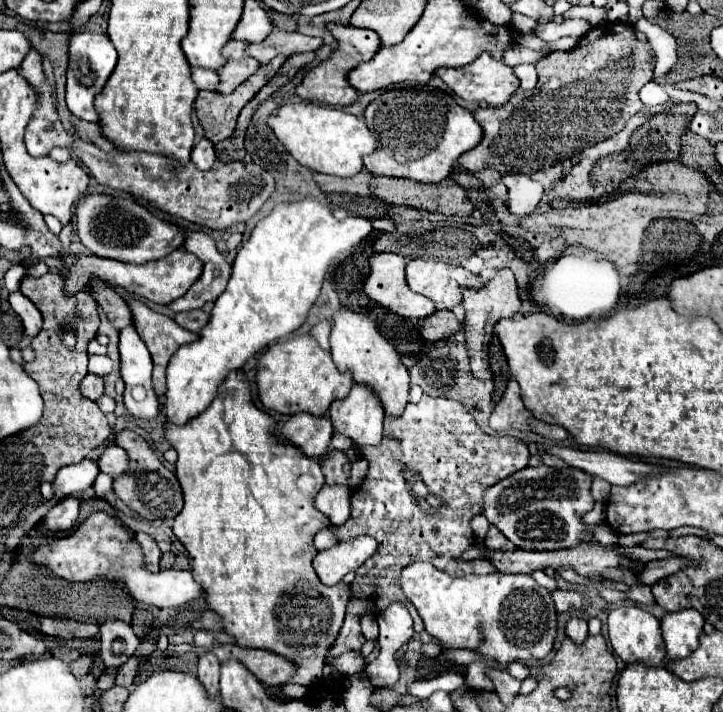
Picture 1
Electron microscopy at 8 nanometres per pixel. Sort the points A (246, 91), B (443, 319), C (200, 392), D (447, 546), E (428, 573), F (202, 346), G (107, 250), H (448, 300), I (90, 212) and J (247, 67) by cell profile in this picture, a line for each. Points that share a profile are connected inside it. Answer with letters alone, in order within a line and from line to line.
A
B
C F
D
E
G I
H
J

